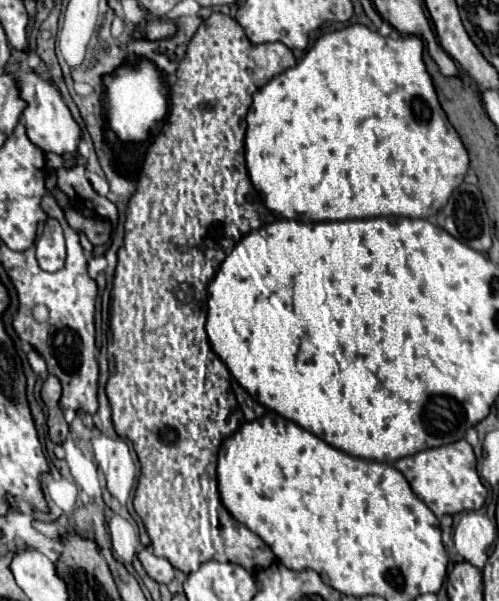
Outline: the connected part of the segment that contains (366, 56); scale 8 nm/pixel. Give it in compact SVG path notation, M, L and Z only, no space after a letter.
M353 24L343 30L335 30L323 34L311 50L307 50L305 58L297 62L293 68L273 76L261 90L255 92L253 104L249 108L247 134L245 134L245 160L249 180L259 192L263 204L279 218L279 220L299 220L299 222L329 222L329 220L351 220L351 218L377 218L377 216L407 216L407 218L431 218L435 216L449 200L453 190L463 182L469 156L465 146L461 144L457 132L449 124L431 76L427 74L423 62L423 42L417 36L401 36L397 40L385 38L379 32L369 30L363 24Z

